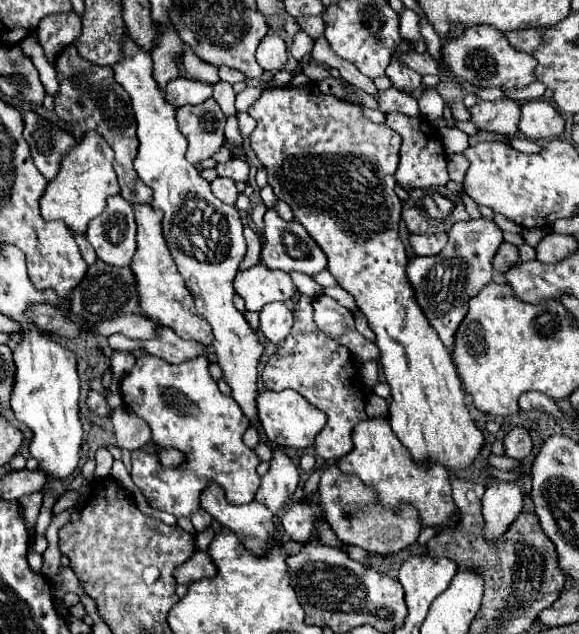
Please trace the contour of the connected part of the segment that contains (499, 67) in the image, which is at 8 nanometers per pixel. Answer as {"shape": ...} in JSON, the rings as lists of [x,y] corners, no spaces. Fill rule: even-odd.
{"shape":[[[478,25],[464,31],[460,41],[444,41],[442,63],[456,75],[456,79],[468,81],[480,89],[524,89],[536,81],[536,59],[530,53],[516,51],[510,47],[504,33],[492,29],[490,25]]]}

